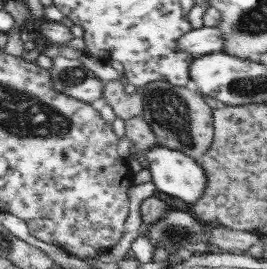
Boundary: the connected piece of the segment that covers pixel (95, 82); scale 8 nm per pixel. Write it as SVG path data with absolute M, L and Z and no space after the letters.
M56 56L53 62L50 68L53 88L86 103L104 96L105 84L81 60Z

